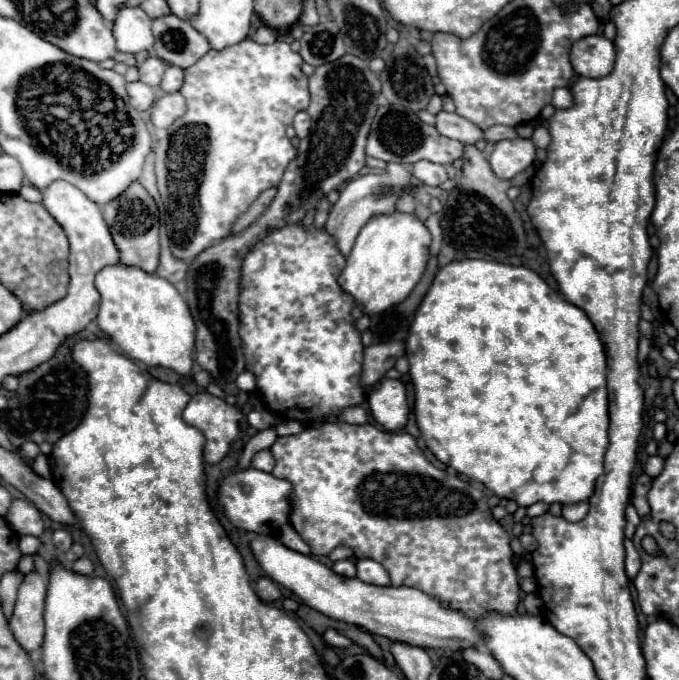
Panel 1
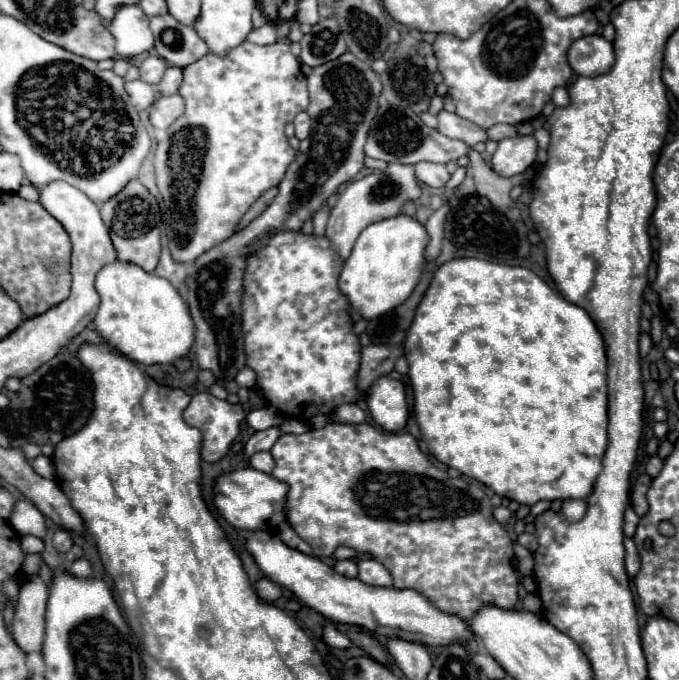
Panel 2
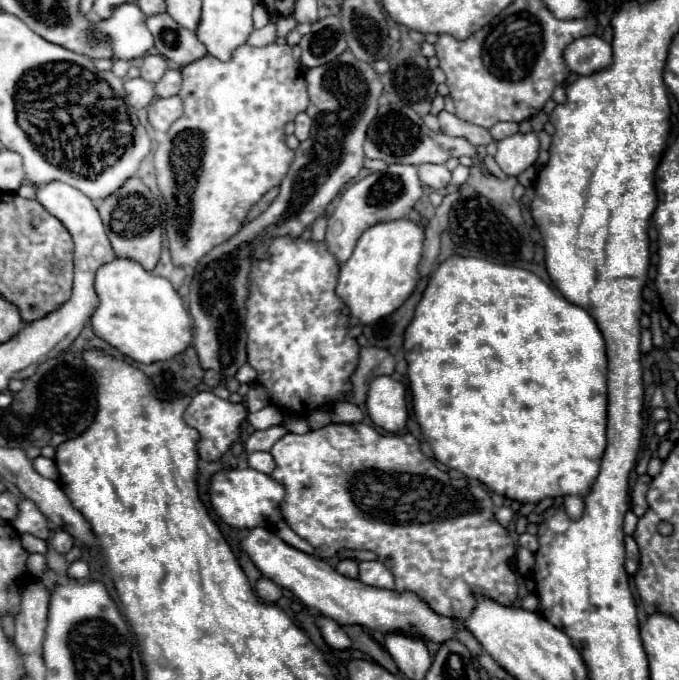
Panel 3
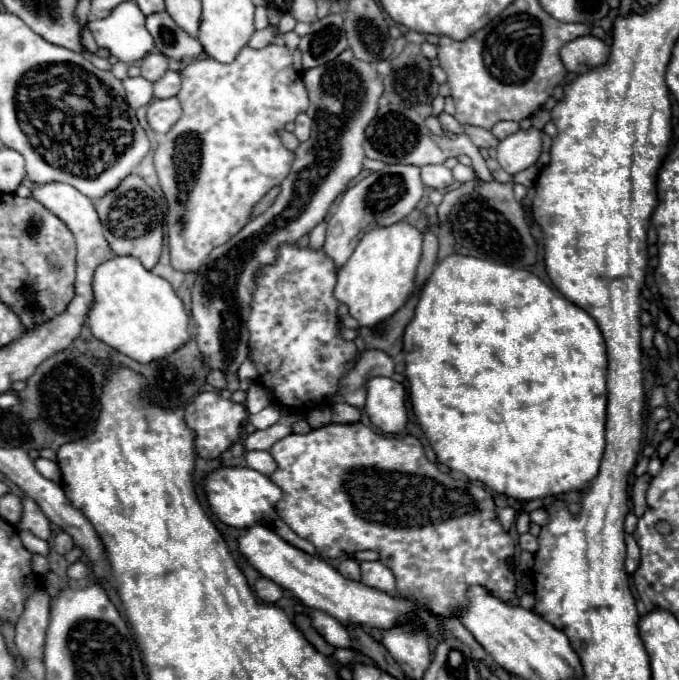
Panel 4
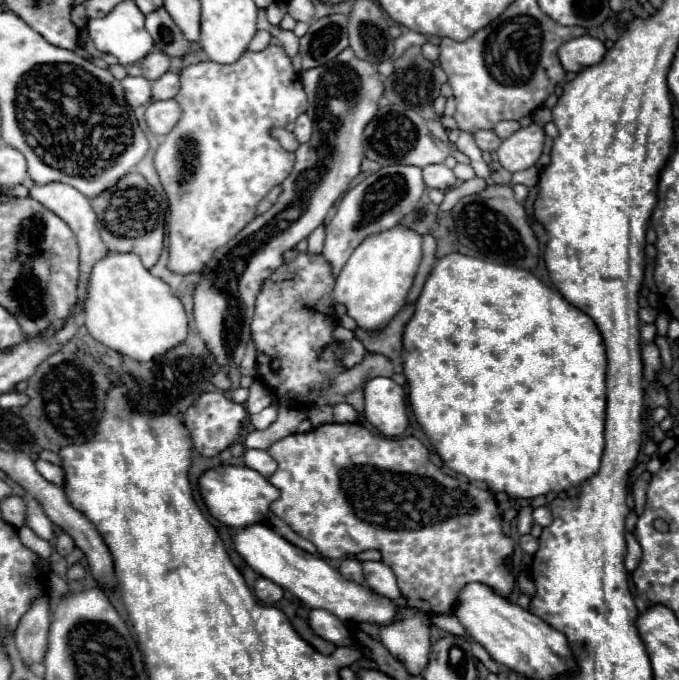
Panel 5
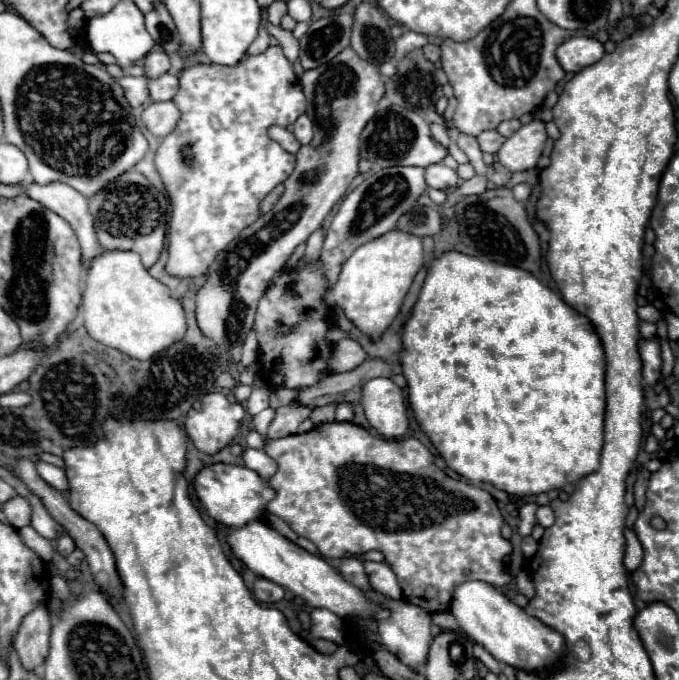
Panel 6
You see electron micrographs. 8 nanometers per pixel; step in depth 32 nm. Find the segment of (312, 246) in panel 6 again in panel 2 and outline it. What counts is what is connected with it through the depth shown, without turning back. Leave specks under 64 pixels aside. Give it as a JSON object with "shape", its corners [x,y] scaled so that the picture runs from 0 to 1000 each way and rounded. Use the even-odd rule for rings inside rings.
{"shape":[[[477,300],[477,303],[474,303],[474,306],[471,306],[465,315],[462,315],[462,344],[465,344],[465,347],[474,347],[474,344],[477,344],[483,315],[486,315],[483,300]]]}

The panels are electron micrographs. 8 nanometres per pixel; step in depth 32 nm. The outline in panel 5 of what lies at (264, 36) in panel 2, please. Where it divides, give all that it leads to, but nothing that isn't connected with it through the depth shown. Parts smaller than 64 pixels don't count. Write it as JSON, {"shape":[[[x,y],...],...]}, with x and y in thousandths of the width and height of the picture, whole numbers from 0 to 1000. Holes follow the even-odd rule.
{"shape":[[[380,44],[377,53],[371,56],[371,74],[380,76],[380,74],[389,74],[395,65],[398,65],[398,56],[401,50],[395,44]]]}

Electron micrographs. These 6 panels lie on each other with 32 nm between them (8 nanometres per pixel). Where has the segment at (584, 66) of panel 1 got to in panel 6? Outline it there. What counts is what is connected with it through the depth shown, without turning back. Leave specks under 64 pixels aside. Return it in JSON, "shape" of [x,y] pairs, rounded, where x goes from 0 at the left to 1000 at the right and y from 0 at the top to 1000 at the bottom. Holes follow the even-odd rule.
{"shape":[[[848,53],[825,65],[819,82],[834,106],[851,106],[890,82],[890,65],[872,53]]]}

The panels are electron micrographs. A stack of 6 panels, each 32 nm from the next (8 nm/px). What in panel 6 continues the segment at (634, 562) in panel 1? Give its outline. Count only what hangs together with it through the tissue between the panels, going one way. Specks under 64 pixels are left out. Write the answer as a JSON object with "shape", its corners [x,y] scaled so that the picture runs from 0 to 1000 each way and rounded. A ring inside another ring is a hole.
{"shape":[[[922,779],[919,785],[922,785],[922,818],[919,818],[919,829],[922,829],[922,835],[928,841],[934,841],[943,832],[946,818],[948,818],[946,800],[940,797],[940,791],[937,791],[937,785],[931,779]]]}

